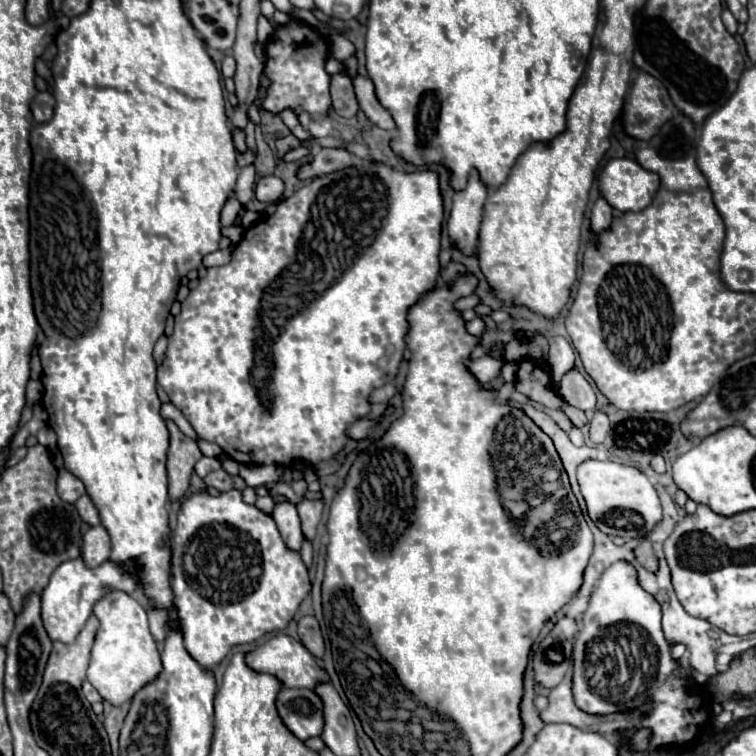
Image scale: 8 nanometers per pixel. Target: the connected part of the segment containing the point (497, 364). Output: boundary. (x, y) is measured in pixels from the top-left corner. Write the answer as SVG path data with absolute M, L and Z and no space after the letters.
M483 356L475 362L467 362L467 370L475 376L475 380L483 386L489 388L493 384L493 380L499 376L499 370L503 366L501 358L493 358L493 356Z

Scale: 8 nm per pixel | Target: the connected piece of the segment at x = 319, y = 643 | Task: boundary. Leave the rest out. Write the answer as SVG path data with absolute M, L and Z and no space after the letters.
M303 616L299 620L299 638L303 642L303 646L317 658L323 658L325 654L325 642L321 636L321 628L315 616Z

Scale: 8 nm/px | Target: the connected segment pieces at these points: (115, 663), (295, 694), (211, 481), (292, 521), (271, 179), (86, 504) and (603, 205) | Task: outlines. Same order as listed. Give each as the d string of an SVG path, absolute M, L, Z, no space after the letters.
M113 592L107 594L105 598L101 598L101 602L97 602L97 606L93 608L93 614L99 618L101 626L97 630L95 636L95 644L91 650L91 662L87 668L87 680L93 684L93 688L101 694L101 698L113 706L123 706L127 702L133 700L133 696L145 686L151 684L163 670L161 664L161 656L157 650L157 642L149 632L149 620L147 620L147 612L143 606L139 606L129 594L125 592Z
M281 688L277 694L277 712L299 740L319 736L323 730L323 702L313 690Z
M217 470L217 472L211 472L211 474L207 474L205 478L203 478L203 482L205 482L205 486L213 486L213 488L217 488L217 490L223 490L223 492L227 492L227 490L231 490L231 488L237 488L237 490L243 490L245 488L245 482L239 478L239 476L229 476L225 470Z
M279 502L279 504L275 504L271 516L283 536L285 546L289 550L301 550L303 532L301 532L301 520L297 514L297 508L289 502Z
M265 176L257 182L255 186L255 196L259 202L265 202L265 204L275 204L283 198L283 192L285 192L285 182L277 176Z
M81 496L81 498L75 502L75 508L77 508L77 512L81 514L81 518L83 518L87 524L91 524L91 526L101 524L99 512L97 512L97 508L95 508L95 504L93 504L93 500L91 500L89 496Z
M601 196L595 204L593 204L593 210L591 210L591 232L595 236L603 234L605 230L609 230L613 224L613 208L611 204Z

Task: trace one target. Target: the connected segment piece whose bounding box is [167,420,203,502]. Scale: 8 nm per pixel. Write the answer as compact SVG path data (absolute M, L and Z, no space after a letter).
M167 420L167 428L171 434L171 446L167 452L167 474L169 474L169 500L181 500L189 488L189 480L193 474L193 466L203 456L197 448L197 442L185 436L175 422Z

